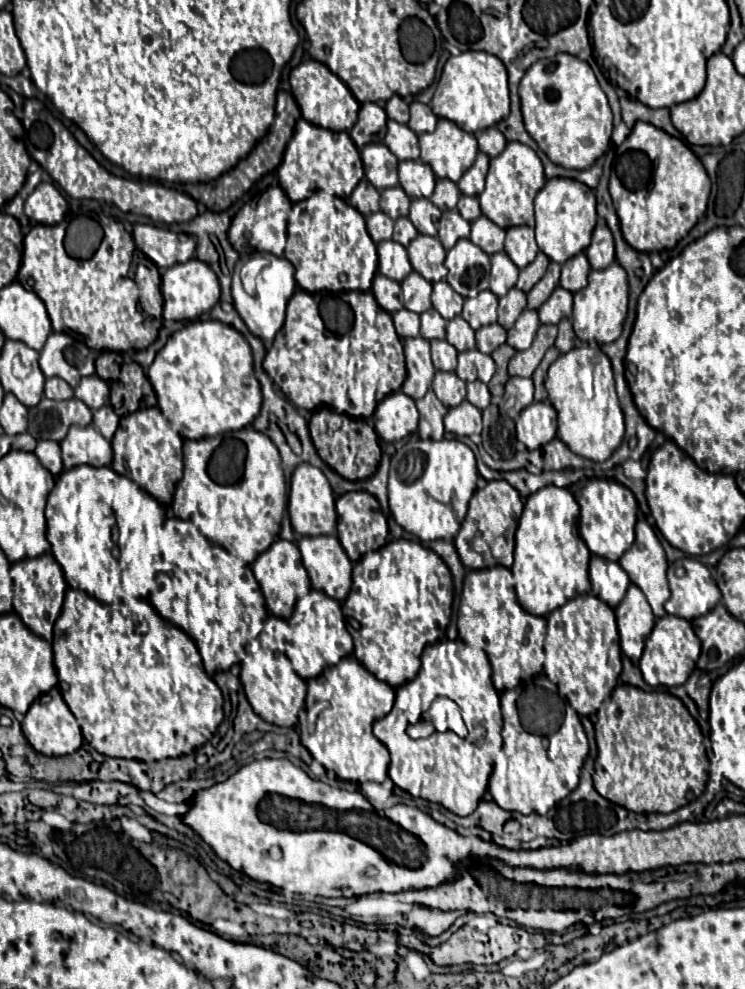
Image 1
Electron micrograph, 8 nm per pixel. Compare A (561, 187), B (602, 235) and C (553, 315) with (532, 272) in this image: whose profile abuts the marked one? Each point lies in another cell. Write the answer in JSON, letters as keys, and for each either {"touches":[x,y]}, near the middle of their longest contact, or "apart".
{"A":{"touches":[545,254]},"B":"apart","C":"apart"}

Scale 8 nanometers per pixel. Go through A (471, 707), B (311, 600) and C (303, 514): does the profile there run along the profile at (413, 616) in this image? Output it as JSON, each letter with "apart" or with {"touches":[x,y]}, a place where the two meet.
{"A":{"touches":[420,662]},"B":{"touches":[347,628]},"C":"apart"}

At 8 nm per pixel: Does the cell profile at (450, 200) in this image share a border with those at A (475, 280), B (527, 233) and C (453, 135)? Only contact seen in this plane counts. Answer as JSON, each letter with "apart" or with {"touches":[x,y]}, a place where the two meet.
{"A":"apart","B":"apart","C":{"touches":[448,178]}}

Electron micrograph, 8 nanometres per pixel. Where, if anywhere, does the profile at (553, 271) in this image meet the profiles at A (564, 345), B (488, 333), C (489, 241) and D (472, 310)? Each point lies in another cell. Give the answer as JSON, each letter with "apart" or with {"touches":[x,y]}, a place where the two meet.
{"A":"apart","B":"apart","C":"apart","D":"apart"}

